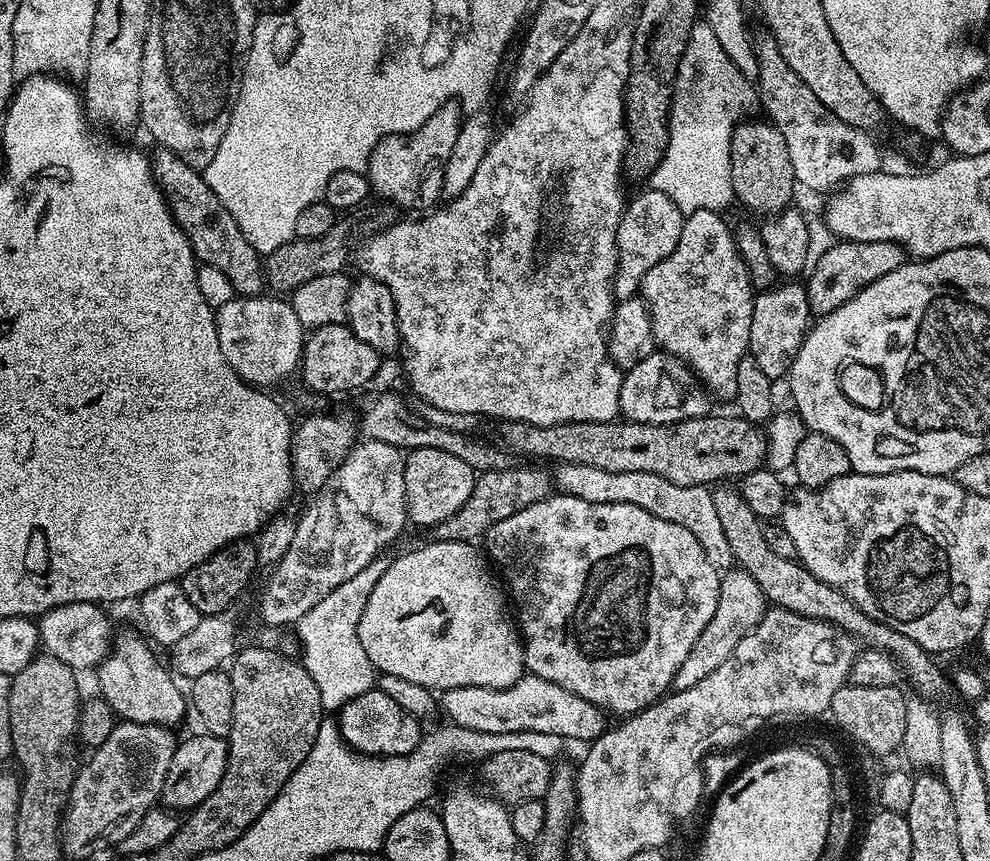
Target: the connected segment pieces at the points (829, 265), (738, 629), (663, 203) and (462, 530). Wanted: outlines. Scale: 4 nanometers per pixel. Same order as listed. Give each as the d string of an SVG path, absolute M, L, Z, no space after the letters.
M840 240L833 242L830 250L818 258L818 262L807 273L806 287L808 289L808 301L813 313L823 314L833 312L838 306L850 302L866 286L870 286L878 278L890 274L890 270L898 270L906 263L906 253L904 247L894 242L854 242L853 240Z
M742 570L725 571L720 577L718 610L714 610L714 618L706 622L706 630L698 634L698 642L694 642L690 654L686 654L686 662L682 662L678 674L674 674L672 688L681 692L694 686L694 682L702 682L706 674L718 670L718 666L722 666L722 662L726 662L726 658L734 654L734 646L738 646L741 638L754 626L758 626L765 611L766 601L758 582L754 582L754 578L750 578L750 574Z
M645 190L641 196L636 196L627 201L622 218L618 222L618 238L616 239L616 277L612 280L612 295L617 301L629 300L631 296L637 295L640 290L642 278L646 278L646 270L658 266L662 258L666 258L678 246L678 238L682 238L682 226L686 216L681 212L671 198L661 192Z
M505 466L502 468L493 468L491 472L481 472L477 475L476 485L470 494L470 498L462 506L462 510L458 510L454 514L450 514L450 518L446 518L446 522L438 522L431 525L430 534L432 540L467 540L476 542L483 537L486 530L490 530L490 526L502 522L505 518L510 518L510 514L518 514L518 510L526 510L526 506L534 506L534 502L542 502L548 496L553 495L554 480L544 466L534 466L538 468L511 468Z

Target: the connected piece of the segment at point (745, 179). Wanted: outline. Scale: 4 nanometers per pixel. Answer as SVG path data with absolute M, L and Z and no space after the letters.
M749 119L736 125L730 146L730 178L732 195L744 208L749 208L759 218L771 218L783 212L793 203L792 195L798 192L794 166L790 166L790 154L786 150L786 138L767 119Z

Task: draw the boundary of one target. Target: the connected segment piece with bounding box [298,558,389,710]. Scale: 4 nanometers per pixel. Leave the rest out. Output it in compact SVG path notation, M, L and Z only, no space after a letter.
M375 558L354 578L338 586L338 590L330 590L330 594L326 594L326 598L322 598L314 610L304 615L298 625L300 648L304 651L302 663L310 678L314 678L314 686L318 686L325 710L344 708L346 702L358 698L358 694L366 694L377 687L378 673L370 658L366 658L366 650L362 650L358 622L370 598L370 590L374 590L378 578L382 578L388 568L389 561L382 559Z

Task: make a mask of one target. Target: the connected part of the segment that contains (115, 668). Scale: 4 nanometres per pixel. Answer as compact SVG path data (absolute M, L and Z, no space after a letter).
M124 636L115 641L112 651L98 669L99 695L121 721L176 726L184 716L185 693L184 696L180 693L180 688L176 685L177 677L169 671L166 664L164 669L163 662L152 653L153 645L147 639L144 640L139 640L136 636Z

